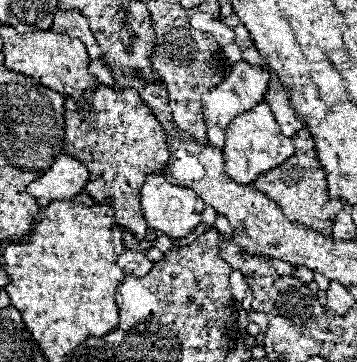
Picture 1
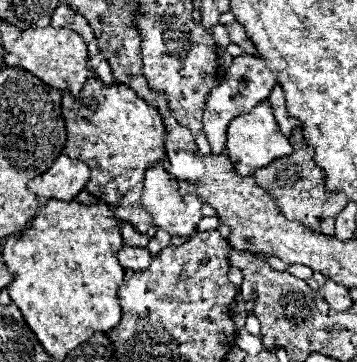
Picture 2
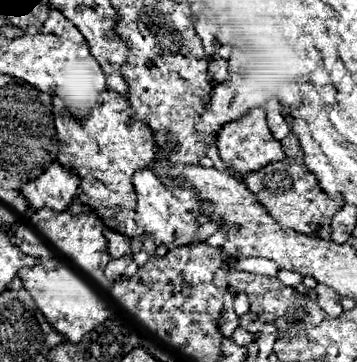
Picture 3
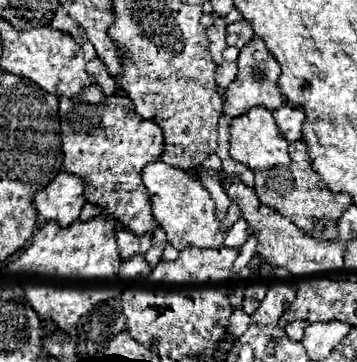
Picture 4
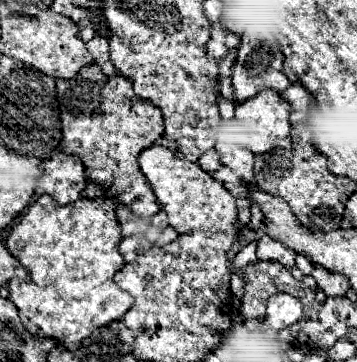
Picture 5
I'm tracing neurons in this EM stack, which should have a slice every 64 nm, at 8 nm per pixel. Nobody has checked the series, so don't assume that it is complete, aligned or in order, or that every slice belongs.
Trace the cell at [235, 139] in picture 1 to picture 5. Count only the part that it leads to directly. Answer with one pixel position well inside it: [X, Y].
[263, 123]

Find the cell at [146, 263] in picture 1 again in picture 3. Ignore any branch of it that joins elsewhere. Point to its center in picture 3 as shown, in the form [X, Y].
[123, 268]

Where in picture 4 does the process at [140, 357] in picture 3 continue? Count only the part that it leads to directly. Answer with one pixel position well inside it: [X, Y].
[123, 349]

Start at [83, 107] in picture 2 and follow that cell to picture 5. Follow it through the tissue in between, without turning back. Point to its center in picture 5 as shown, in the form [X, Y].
[104, 123]

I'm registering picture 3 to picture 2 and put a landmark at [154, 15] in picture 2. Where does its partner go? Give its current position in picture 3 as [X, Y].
[148, 21]

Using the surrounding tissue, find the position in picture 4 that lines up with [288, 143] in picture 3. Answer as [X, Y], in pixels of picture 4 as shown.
[294, 151]

